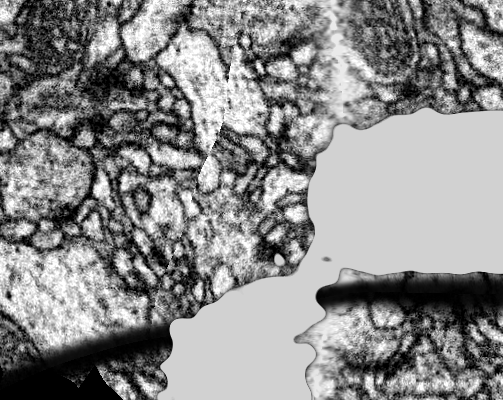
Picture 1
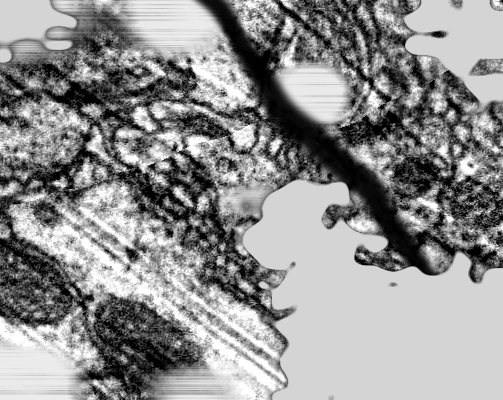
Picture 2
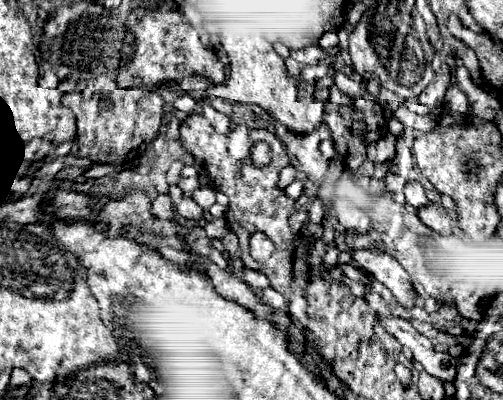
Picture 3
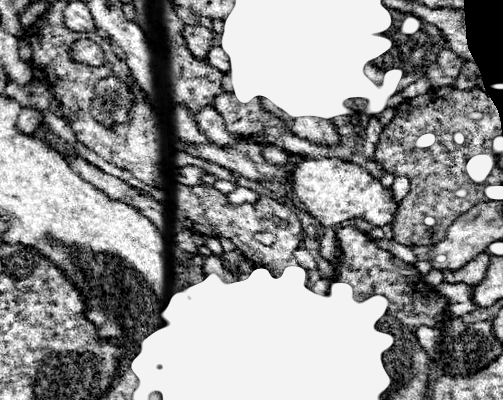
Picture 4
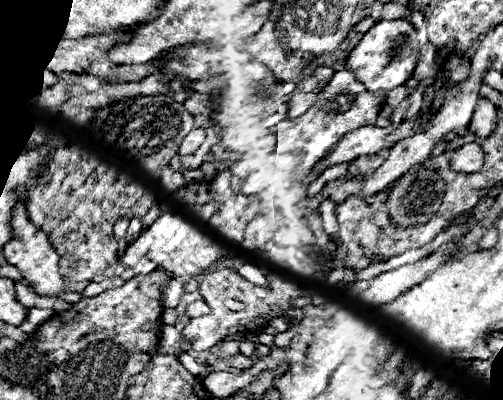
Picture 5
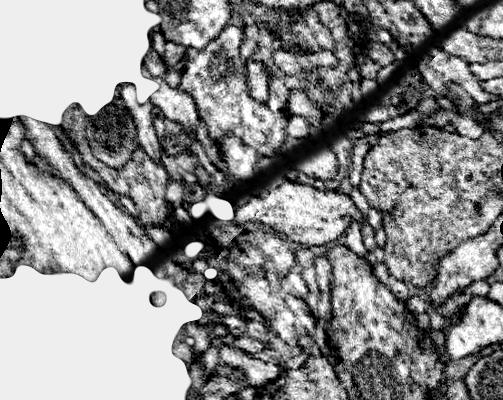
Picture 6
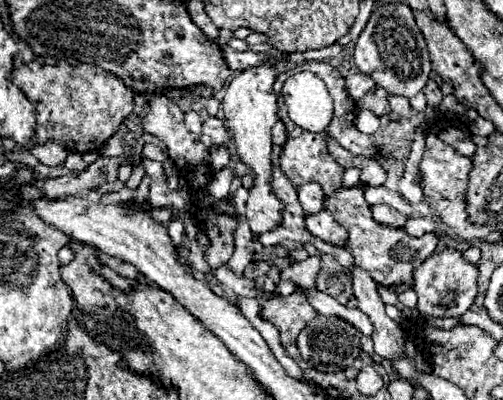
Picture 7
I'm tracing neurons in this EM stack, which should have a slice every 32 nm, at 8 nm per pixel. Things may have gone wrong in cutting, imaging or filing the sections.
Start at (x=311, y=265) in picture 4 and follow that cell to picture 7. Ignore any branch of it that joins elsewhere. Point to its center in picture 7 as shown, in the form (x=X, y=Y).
(x=195, y=126)

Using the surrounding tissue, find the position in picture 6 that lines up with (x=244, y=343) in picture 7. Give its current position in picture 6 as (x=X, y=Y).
(x=124, y=234)

